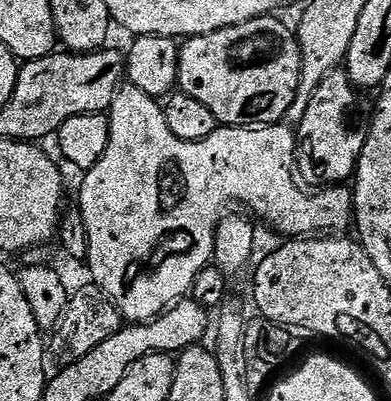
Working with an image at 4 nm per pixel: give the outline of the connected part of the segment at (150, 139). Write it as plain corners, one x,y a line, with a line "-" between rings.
129,85
123,86
121,89
115,91
114,100
110,103
110,110
108,112
108,118
110,120
110,136
108,137
108,149
104,149
104,157
100,157
100,161
96,161
96,165
92,165
92,169
85,172
81,176
82,178
82,188
78,191
78,199
76,199
76,205
82,210
82,216
84,217
84,225
88,225
88,253
86,254
85,262
90,263
90,275
92,278
93,286
98,287
103,291
106,296
118,306
118,312
122,314
123,320
127,324
133,325
136,323
149,323
151,319
155,319
157,315
162,314
164,311
169,311
171,307
176,303
181,303
183,299
187,298
193,292
194,282
196,277
200,277
200,273
205,267
211,266
214,257
214,238
216,237
216,229
218,228
218,223
222,220
224,212
227,210
226,207
229,203
243,203
247,207
245,210
247,212
255,211
264,222
270,227
275,227
280,234
286,235
282,237
314,237
319,233
342,233
347,229
346,226
351,226
354,217
354,197
351,188
346,185
330,185
325,189
318,189
315,195
305,195
304,192
298,188
298,183
300,184
299,176
296,174
298,170
298,141
295,132
291,130
289,126
283,125
282,123
272,123
269,125
255,125
252,127
224,127
218,126
211,135
204,137
204,141
180,141
180,137
176,137
176,133
172,133
172,129
168,129
168,121
166,120
166,113
163,104
159,100
148,97
148,93
140,93
140,89
131,87

